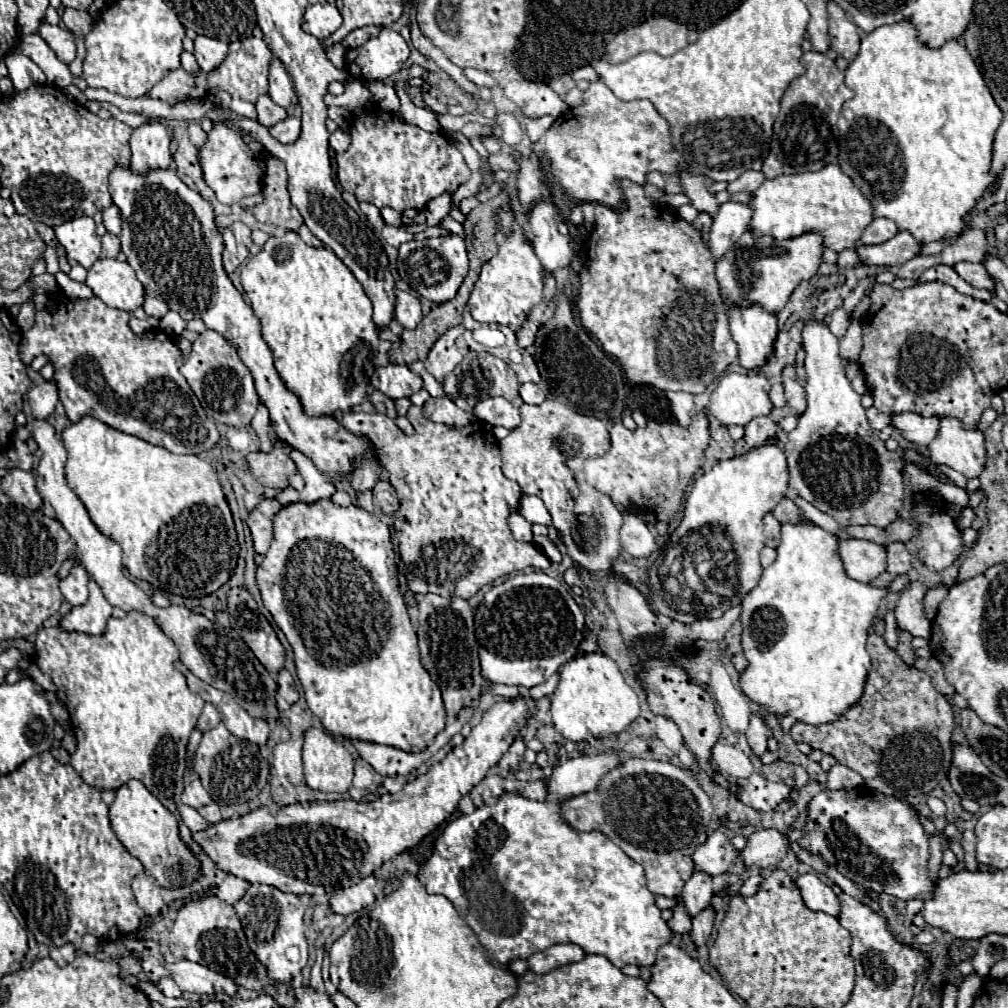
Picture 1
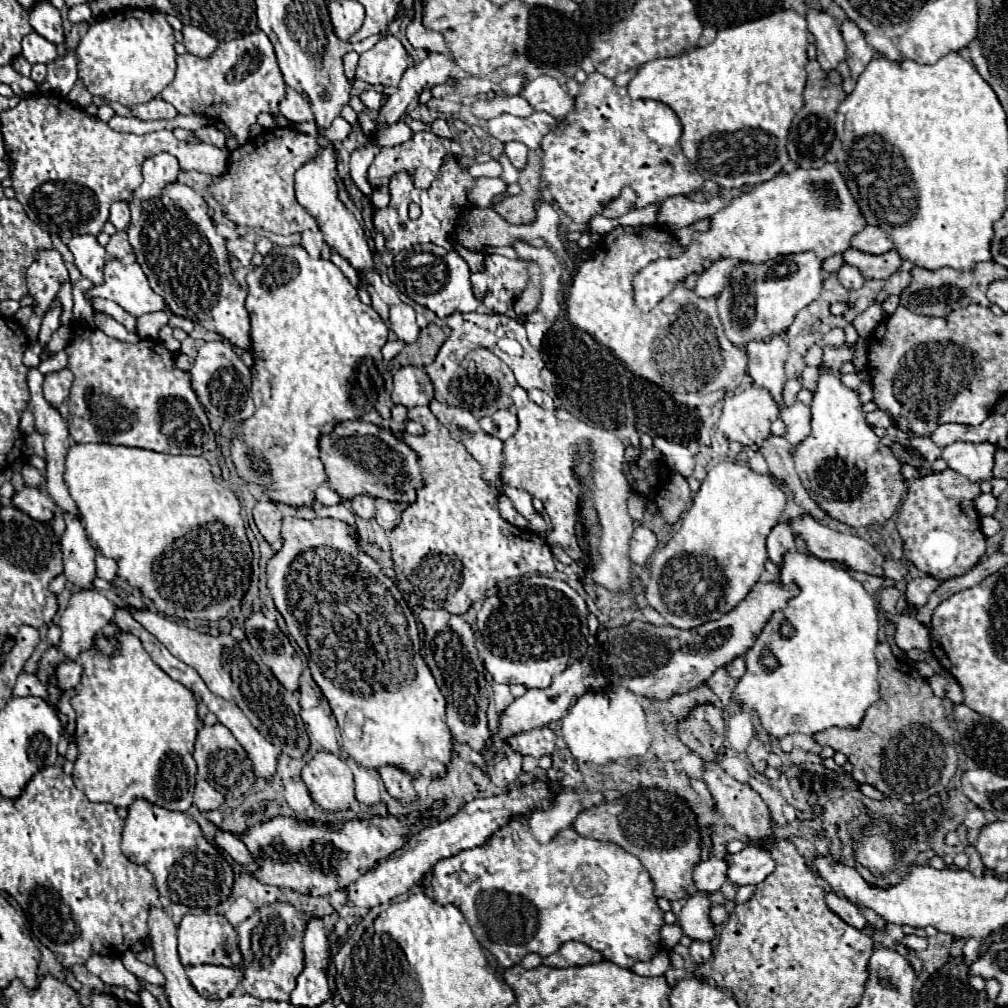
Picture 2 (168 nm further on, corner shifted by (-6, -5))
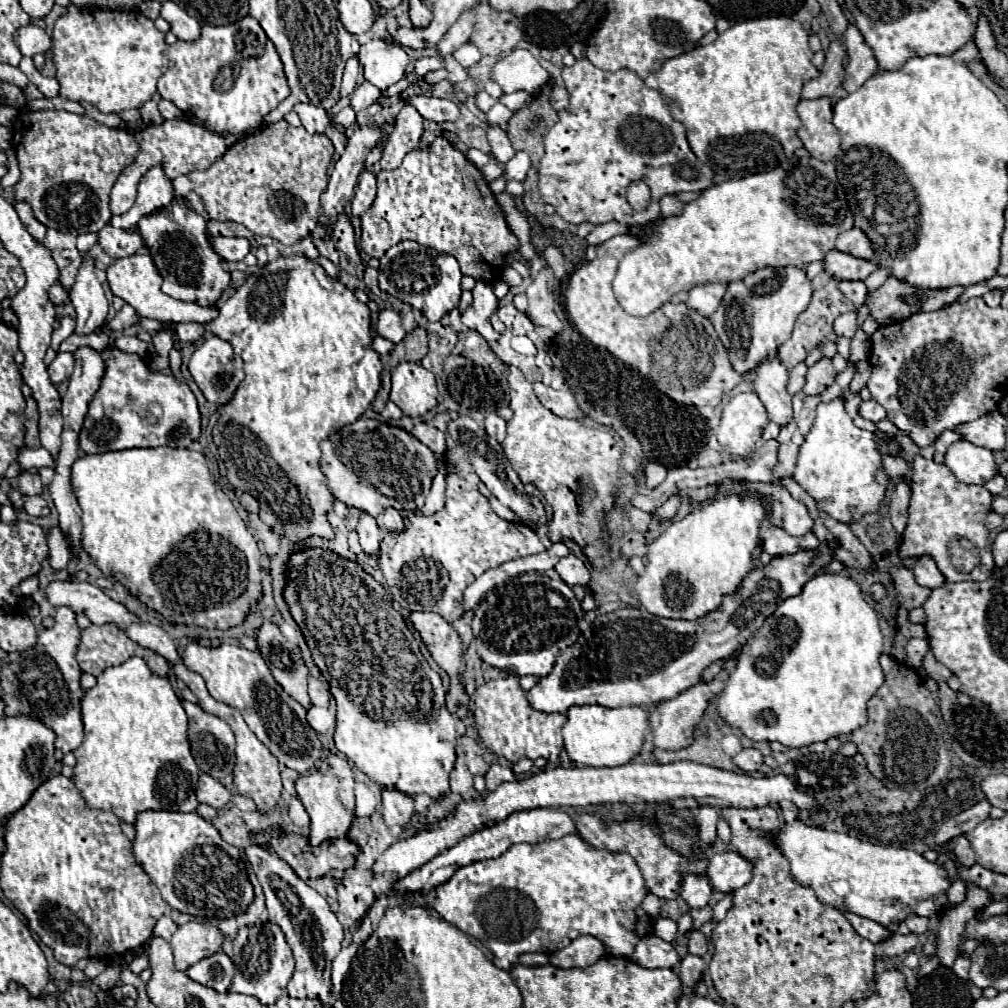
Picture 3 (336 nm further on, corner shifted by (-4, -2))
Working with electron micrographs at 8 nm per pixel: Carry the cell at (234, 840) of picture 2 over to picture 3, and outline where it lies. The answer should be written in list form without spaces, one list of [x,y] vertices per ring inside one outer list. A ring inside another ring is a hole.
[[[249,846],[245,854],[263,886],[269,922],[277,924],[283,930],[287,944],[291,946],[295,956],[295,972],[287,984],[289,996],[317,998],[321,1002],[327,1002],[331,994],[331,962],[339,954],[343,942],[341,922],[331,912],[327,900],[311,886],[307,886],[305,880],[299,880],[299,876],[295,876],[293,868],[285,860],[279,860],[279,856],[261,846]]]

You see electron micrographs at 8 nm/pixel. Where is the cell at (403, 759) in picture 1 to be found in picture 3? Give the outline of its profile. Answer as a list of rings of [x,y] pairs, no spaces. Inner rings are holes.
[[[383,788],[383,812],[381,814],[387,826],[393,826],[393,824],[405,826],[413,816],[413,798],[391,788]]]

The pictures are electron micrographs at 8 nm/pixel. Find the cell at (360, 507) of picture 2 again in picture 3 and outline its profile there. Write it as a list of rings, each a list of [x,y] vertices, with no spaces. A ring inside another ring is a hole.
[[[365,514],[361,520],[359,520],[359,540],[361,540],[361,547],[365,550],[365,554],[377,558],[379,556],[379,526],[375,522],[373,516]]]

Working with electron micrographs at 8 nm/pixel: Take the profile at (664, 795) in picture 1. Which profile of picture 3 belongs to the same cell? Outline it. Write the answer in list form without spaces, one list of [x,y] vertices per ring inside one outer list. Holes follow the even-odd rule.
[[[581,814],[575,820],[575,826],[577,826],[577,834],[587,844],[591,844],[599,850],[607,850],[607,852],[627,852],[637,862],[637,866],[645,878],[645,886],[651,894],[655,894],[663,900],[671,900],[671,898],[679,896],[681,878],[683,878],[683,872],[687,870],[687,860],[663,844],[663,840],[657,834],[655,824],[647,824],[643,820],[627,820],[621,824],[617,824],[617,822],[605,824],[599,820],[599,816]]]

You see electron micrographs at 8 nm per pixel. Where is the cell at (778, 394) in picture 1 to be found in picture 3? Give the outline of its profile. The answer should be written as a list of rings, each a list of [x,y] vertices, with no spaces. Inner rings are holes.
[[[803,362],[797,364],[797,366],[789,372],[789,384],[787,384],[789,394],[797,394],[797,392],[803,388],[803,384],[805,384],[805,374],[807,374],[807,366],[805,366]]]

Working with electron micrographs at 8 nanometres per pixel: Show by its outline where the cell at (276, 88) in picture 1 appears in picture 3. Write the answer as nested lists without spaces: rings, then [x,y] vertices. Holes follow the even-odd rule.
[[[297,104],[295,112],[301,118],[301,124],[305,126],[307,132],[311,134],[323,134],[325,128],[329,126],[329,116],[323,108],[311,106],[311,104]]]

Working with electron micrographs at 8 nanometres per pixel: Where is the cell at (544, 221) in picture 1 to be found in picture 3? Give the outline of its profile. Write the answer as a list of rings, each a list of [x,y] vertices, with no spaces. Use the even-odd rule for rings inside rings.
[[[545,266],[531,280],[525,294],[527,294],[527,300],[529,300],[527,316],[531,318],[531,322],[537,324],[537,326],[547,326],[547,328],[551,328],[553,332],[559,334],[563,330],[563,324],[553,310],[557,290],[559,290],[559,282],[555,280],[551,268]]]

